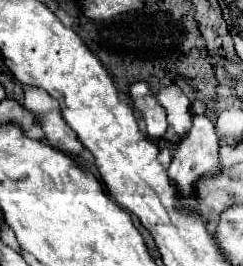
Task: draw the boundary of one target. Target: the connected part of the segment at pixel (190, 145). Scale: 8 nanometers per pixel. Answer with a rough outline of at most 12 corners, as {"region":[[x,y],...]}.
{"region":[[205,113],[175,143],[171,183],[191,195],[193,183],[217,173],[219,137]]}

